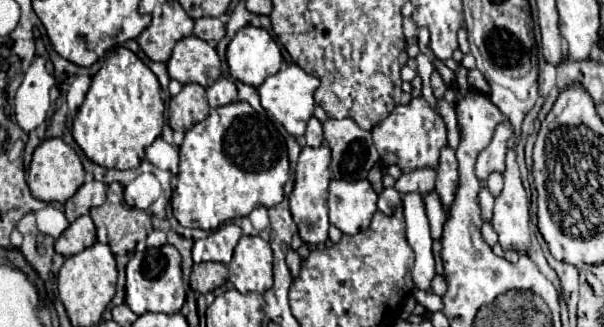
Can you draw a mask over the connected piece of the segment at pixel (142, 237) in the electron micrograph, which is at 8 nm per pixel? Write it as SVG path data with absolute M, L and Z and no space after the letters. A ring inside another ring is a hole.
M119 182L109 184L106 201L100 207L92 208L91 218L95 224L97 241L111 246L113 254L128 254L135 250L138 243L146 240L153 230L151 218L145 210L131 208L124 200L124 188Z

